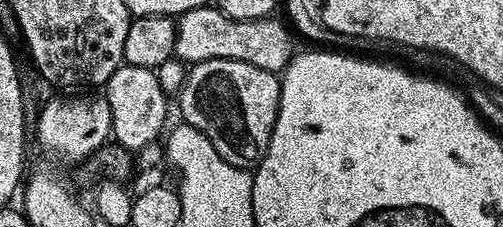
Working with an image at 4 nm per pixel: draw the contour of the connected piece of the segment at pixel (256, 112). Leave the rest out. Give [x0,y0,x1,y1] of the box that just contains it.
[180,59,280,170]

